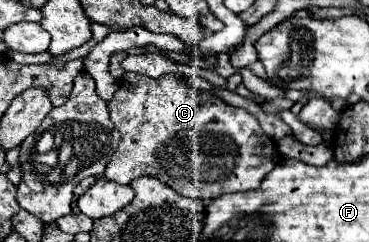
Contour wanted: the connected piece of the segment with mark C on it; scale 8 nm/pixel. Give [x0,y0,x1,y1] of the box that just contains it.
[105,73,279,203]

